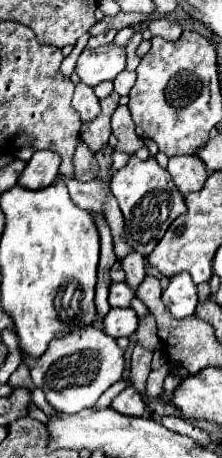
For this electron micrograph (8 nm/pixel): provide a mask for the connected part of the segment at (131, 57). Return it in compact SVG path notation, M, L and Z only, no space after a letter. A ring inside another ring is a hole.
M136 30L136 34L132 36L132 40L130 40L128 46L126 46L126 68L128 68L128 70L136 70L138 64L140 64L140 60L142 60L142 58L136 54L140 42L142 42L142 34L140 34L140 30Z

